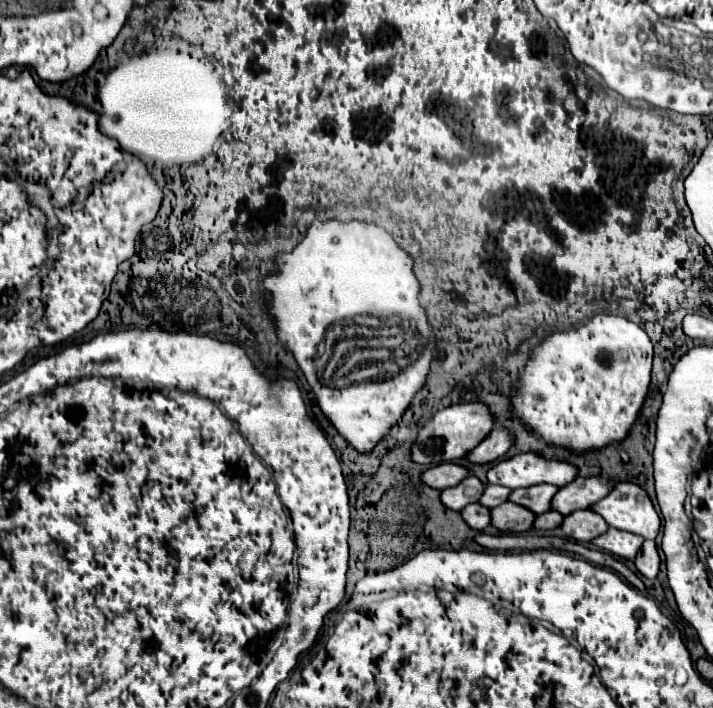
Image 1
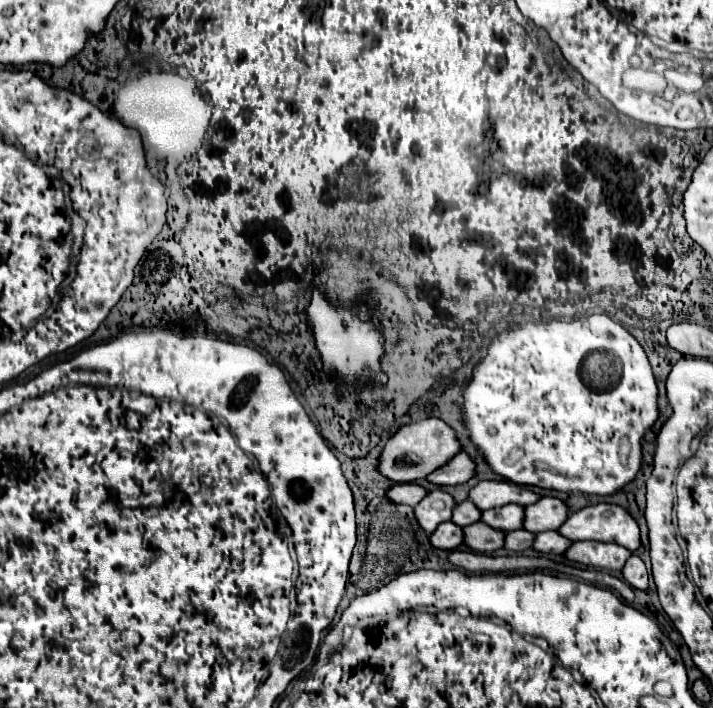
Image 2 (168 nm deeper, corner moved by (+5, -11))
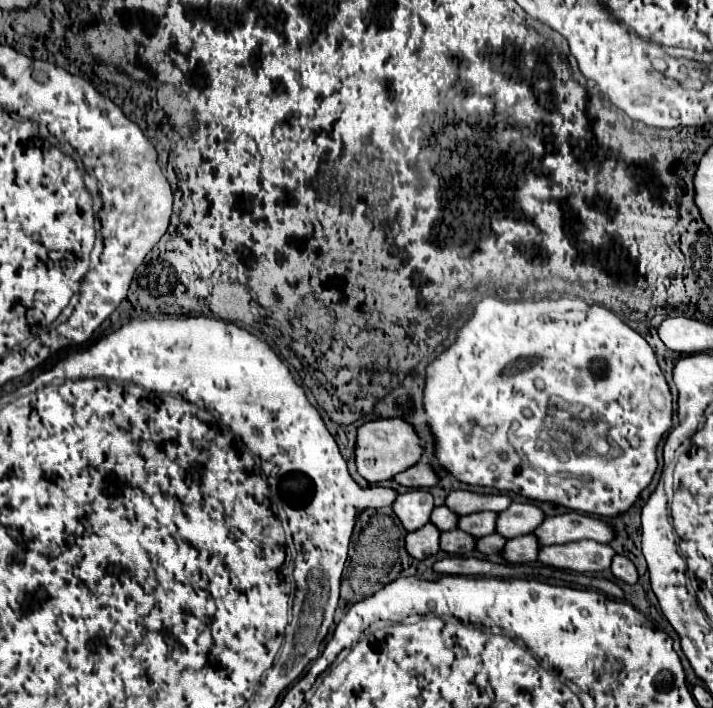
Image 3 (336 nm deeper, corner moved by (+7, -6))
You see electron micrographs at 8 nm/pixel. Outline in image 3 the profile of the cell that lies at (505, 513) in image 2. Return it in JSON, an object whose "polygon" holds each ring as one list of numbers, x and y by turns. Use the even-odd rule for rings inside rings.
{"polygon":[[480,511,480,513,464,515,458,519,458,527,474,537,486,537,496,531,496,513,494,511]]}

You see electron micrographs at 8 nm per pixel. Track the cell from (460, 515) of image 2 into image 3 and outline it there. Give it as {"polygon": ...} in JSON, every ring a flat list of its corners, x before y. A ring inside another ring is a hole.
{"polygon":[[446,505,434,507,432,517,430,517,430,521,432,521,436,527,440,527,440,531,450,531,450,529,454,529,454,527,456,527,456,519,458,519,458,515,456,515,454,511,448,511]]}

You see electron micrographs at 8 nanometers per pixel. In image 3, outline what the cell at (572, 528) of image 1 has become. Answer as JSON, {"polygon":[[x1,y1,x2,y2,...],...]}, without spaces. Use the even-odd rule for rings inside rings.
{"polygon":[[520,535,516,539,510,539,504,547,504,557,508,563,534,563,538,559,540,543,536,535]]}

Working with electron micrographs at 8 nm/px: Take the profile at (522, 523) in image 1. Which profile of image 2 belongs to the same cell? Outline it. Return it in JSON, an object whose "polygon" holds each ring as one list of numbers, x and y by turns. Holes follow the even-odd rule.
{"polygon":[[476,522,464,528,464,544,472,552,480,554,496,552,502,548,502,534,504,532,494,532,494,528,486,528,486,524]]}

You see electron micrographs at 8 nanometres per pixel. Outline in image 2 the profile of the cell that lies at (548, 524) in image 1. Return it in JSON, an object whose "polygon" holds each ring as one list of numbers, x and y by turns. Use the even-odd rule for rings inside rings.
{"polygon":[[514,530,514,532,506,532,504,536,504,548,512,550,512,552,528,552,532,548,534,536,530,536,530,532,522,532,522,530]]}

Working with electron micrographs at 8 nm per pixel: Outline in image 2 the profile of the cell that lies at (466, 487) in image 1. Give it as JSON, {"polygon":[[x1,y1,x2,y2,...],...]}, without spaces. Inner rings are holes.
{"polygon":[[432,490,414,506,414,516,420,528,426,534,432,534,438,524,450,520,450,512,454,510,454,506,456,502,450,494,442,490]]}

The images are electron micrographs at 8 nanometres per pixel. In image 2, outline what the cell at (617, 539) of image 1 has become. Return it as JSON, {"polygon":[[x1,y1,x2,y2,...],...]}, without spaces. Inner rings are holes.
{"polygon":[[572,542,572,546,564,552,566,560,602,568,602,570,622,570,622,564,626,564,626,558,630,558,630,550,618,546,618,544,606,544,606,542]]}

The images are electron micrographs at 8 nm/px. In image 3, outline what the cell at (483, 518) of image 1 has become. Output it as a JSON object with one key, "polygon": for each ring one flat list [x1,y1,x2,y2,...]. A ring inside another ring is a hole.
{"polygon":[[428,523,420,531,408,533,406,549,416,559,426,559,430,555,436,555,436,551,440,549,440,529,432,527,432,523]]}

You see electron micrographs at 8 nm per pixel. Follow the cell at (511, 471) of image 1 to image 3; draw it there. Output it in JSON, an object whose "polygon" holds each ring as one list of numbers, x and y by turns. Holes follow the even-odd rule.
{"polygon":[[452,491,446,497,448,507,458,515,468,515,476,511,504,511,510,507,512,497,506,493,476,493,476,491]]}

